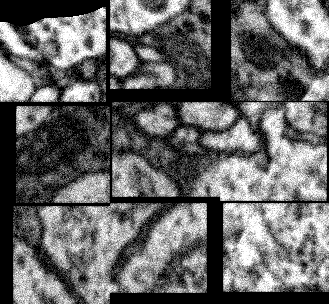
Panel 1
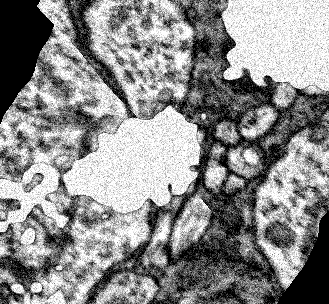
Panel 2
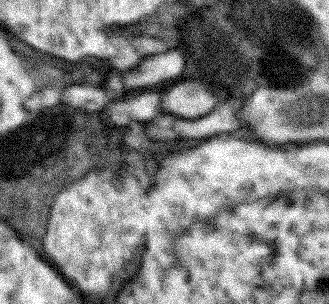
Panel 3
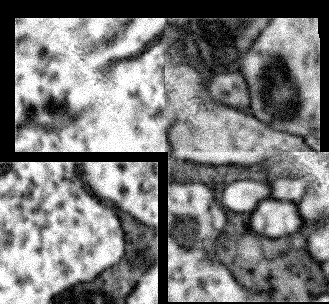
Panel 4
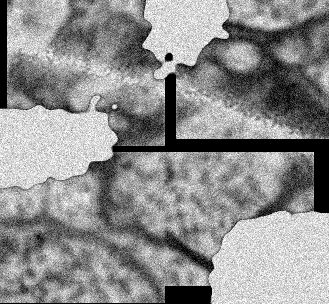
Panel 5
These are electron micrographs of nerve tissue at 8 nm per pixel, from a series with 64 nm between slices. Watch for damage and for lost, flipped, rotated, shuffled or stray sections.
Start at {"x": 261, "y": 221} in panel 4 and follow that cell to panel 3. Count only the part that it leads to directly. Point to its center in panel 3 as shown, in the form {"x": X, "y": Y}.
{"x": 183, "y": 99}

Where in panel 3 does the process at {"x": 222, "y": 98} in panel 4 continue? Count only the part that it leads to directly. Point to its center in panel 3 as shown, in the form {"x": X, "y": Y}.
{"x": 44, "y": 99}

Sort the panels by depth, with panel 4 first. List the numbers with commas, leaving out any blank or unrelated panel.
4, 5, 1, 2, 3

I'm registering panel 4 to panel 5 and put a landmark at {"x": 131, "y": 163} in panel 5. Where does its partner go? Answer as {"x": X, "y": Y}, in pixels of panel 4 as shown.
{"x": 140, "y": 132}

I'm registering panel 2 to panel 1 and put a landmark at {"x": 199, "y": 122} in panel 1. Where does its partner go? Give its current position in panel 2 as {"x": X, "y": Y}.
{"x": 189, "y": 211}

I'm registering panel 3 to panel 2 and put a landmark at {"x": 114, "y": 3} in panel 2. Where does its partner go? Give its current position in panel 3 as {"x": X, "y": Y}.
{"x": 83, "y": 282}

